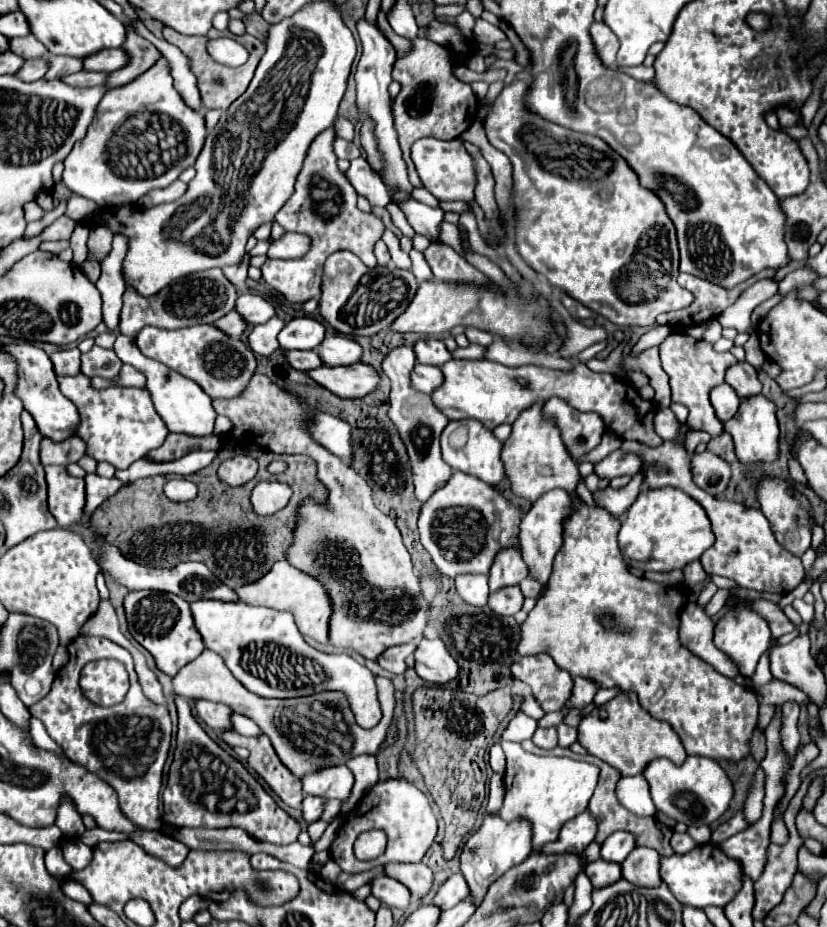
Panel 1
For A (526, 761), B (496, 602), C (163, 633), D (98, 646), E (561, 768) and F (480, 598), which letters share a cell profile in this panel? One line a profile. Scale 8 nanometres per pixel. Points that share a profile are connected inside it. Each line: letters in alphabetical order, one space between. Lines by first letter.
A E
B
C
D
F

